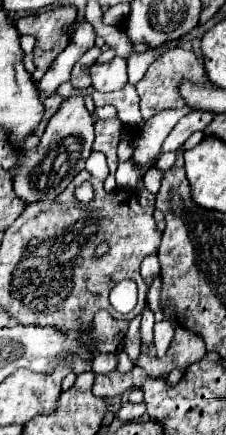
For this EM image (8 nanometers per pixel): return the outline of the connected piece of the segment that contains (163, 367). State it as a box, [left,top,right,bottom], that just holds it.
[136,325,206,378]

